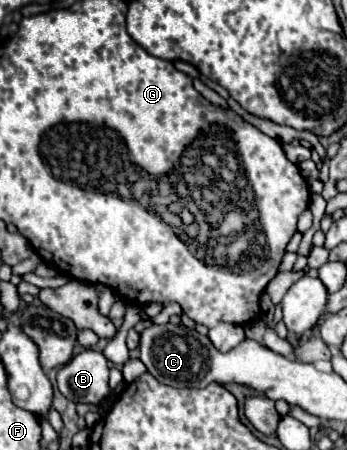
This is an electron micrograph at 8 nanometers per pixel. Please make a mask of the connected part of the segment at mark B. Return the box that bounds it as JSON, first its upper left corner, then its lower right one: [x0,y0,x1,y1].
[58,349,110,403]

